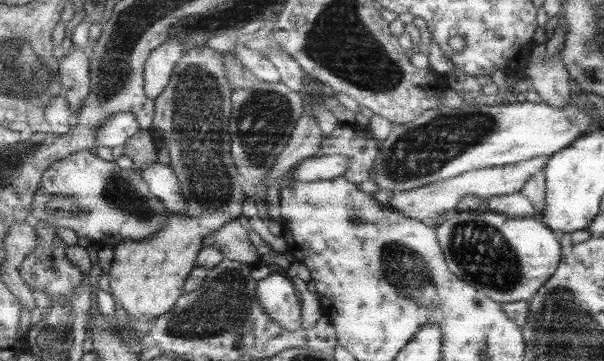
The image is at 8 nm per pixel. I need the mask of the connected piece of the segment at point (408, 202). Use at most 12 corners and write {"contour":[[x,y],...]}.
{"contour":[[548,157],[396,191],[386,207],[440,221],[466,195],[520,192]]}

